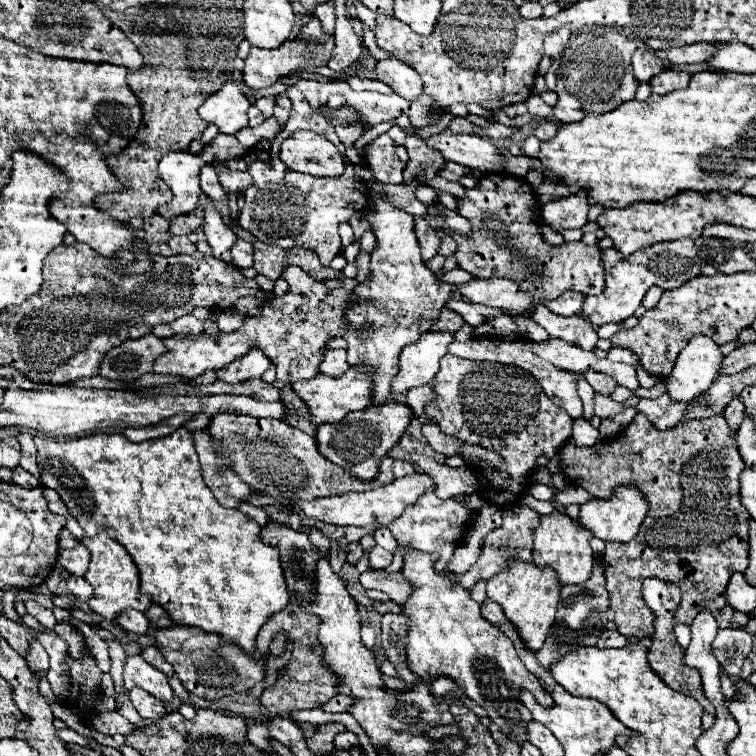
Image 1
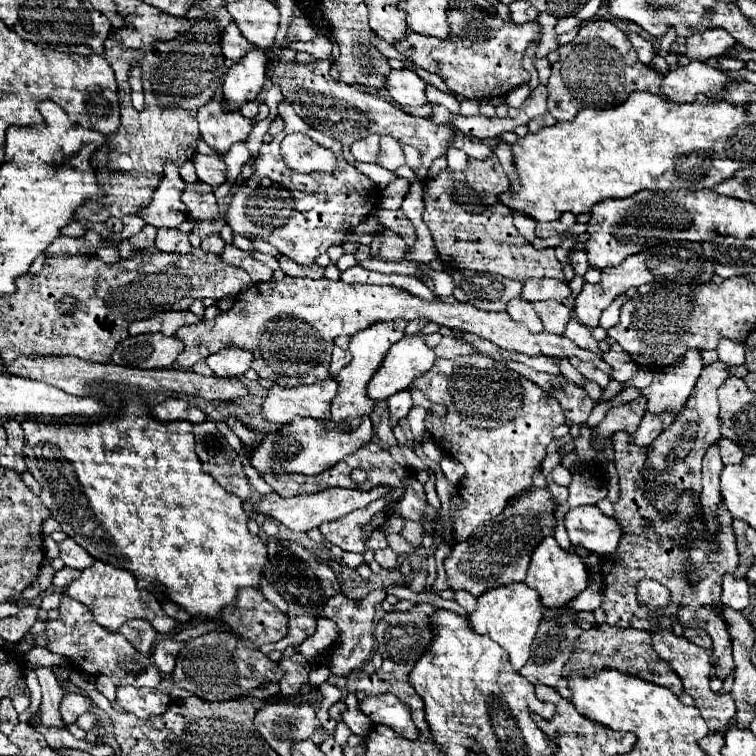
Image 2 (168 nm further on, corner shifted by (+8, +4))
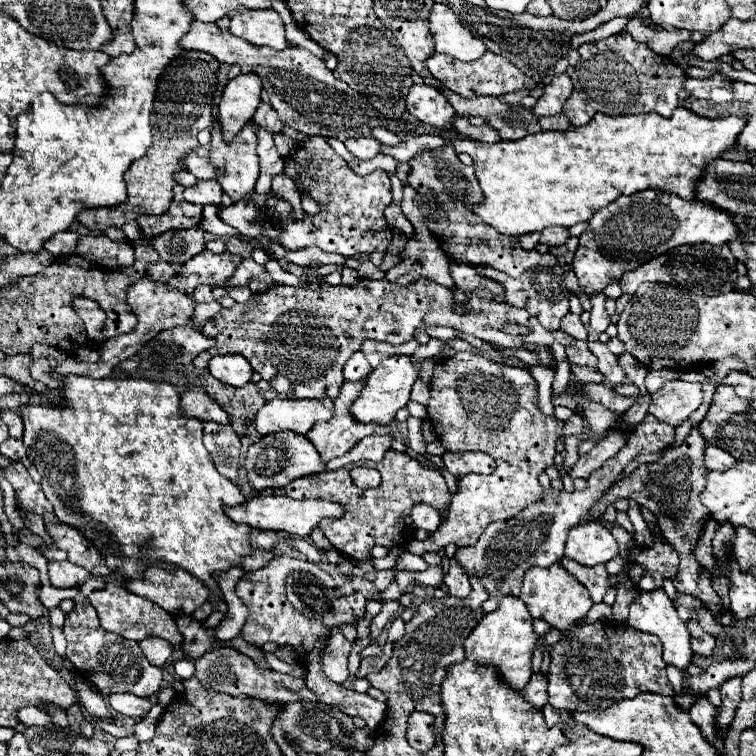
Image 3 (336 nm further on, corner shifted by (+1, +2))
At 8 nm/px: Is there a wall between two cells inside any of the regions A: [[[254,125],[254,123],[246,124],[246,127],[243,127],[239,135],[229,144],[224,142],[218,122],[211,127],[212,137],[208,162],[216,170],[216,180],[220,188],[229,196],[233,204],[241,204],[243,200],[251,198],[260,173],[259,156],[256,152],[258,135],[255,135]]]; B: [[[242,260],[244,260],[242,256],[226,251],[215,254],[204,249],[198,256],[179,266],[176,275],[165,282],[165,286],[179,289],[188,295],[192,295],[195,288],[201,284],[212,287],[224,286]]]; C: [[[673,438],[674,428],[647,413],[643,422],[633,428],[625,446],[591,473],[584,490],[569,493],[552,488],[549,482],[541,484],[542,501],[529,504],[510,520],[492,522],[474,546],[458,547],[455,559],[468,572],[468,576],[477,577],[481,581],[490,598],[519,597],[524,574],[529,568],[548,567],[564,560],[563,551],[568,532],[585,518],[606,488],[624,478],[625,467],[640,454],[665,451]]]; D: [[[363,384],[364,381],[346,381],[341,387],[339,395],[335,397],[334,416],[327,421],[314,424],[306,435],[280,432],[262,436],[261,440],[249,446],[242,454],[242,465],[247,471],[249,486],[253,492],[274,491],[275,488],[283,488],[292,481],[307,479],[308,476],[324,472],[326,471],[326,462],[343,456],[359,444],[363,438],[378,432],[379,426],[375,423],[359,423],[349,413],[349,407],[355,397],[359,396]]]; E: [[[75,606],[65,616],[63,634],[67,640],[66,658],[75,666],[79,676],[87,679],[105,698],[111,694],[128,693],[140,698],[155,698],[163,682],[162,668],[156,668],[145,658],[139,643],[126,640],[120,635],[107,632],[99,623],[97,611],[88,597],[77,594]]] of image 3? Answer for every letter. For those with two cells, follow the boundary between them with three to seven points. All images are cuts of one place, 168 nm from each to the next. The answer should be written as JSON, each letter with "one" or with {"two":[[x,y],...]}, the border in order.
{"A":"one","B":"one","C":"one","D":{"two":[[306,435],[319,457],[325,463]]},"E":"one"}

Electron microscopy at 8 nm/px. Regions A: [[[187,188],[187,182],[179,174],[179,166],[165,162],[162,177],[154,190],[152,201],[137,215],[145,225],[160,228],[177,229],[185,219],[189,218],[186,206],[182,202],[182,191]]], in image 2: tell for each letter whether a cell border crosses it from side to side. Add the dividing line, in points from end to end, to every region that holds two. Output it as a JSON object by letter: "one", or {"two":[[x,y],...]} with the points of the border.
{"A":"one"}

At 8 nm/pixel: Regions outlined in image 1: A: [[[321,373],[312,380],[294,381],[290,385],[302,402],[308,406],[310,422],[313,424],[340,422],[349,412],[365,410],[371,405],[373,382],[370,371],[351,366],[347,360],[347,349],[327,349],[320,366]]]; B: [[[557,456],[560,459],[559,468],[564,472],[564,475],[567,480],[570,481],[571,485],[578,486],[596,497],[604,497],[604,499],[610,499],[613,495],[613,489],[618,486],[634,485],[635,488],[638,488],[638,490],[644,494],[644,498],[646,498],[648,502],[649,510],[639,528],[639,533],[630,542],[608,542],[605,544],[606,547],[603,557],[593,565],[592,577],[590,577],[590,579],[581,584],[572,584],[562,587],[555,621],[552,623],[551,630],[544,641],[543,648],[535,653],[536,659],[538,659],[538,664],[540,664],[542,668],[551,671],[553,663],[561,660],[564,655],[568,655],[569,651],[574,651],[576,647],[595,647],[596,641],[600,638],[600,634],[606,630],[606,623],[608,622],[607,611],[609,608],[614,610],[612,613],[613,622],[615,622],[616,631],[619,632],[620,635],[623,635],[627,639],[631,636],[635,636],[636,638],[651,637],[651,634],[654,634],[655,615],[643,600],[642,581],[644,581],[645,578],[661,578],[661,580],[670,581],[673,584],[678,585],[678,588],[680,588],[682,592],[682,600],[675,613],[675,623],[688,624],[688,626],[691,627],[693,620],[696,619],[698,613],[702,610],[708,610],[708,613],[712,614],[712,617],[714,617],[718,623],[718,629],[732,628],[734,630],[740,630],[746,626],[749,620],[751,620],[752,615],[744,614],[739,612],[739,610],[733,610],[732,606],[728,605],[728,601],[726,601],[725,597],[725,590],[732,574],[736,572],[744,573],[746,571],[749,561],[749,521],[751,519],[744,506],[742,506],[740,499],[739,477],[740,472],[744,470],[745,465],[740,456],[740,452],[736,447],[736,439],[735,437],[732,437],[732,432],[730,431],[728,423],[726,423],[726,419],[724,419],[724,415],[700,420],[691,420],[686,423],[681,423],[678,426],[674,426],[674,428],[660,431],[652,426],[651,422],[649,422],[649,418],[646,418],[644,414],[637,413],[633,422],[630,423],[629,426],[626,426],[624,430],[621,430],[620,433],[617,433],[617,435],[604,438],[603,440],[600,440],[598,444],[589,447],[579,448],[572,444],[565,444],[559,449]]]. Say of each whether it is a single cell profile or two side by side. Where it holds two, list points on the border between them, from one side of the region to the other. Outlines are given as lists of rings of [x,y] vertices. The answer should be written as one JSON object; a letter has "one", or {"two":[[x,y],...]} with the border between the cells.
{"A":{"two":[[351,367],[348,367],[337,376],[321,373]]},"B":{"two":[[599,561],[604,574],[609,607]]}}

